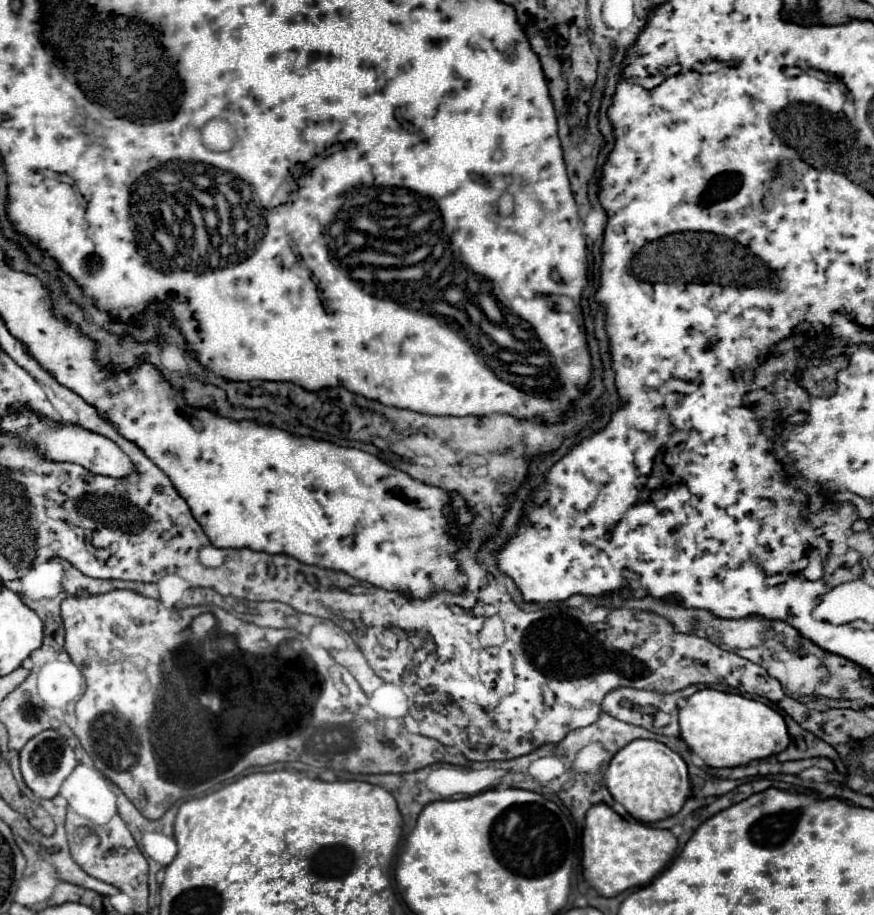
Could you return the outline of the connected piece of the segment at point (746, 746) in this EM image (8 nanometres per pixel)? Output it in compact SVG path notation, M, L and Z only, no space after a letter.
M700 689L688 697L678 715L680 737L708 767L738 767L754 759L764 759L788 747L790 735L780 713L768 705L746 699L738 693Z

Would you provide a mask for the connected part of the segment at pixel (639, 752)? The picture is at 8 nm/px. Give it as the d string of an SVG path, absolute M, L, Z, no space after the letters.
M636 739L628 743L612 757L604 779L614 801L642 823L654 823L676 815L682 809L684 801L691 796L685 761L664 743L656 740Z

